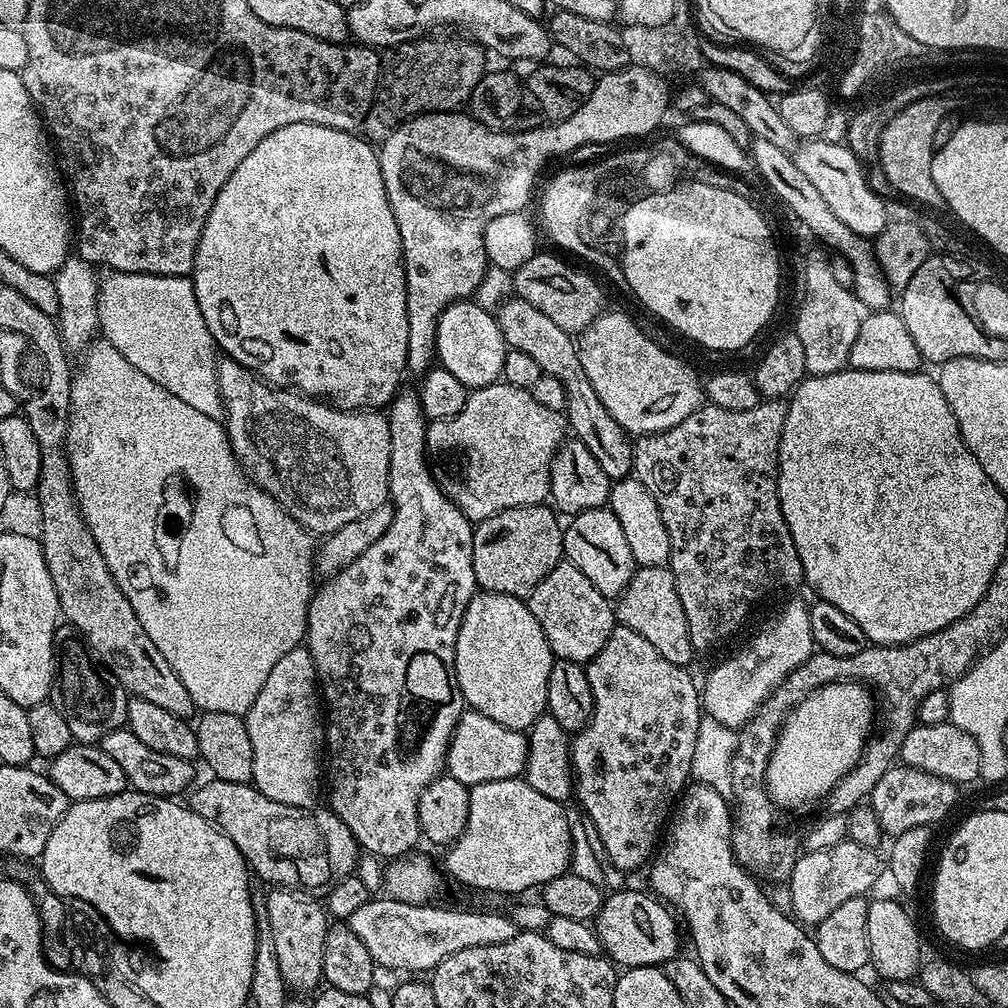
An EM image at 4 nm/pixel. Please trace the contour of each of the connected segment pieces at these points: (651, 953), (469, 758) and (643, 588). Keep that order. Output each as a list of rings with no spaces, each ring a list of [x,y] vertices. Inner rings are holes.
[[[628,888],[625,892],[609,895],[594,921],[601,949],[607,959],[621,969],[655,968],[676,959],[678,955],[676,947],[680,944],[680,936],[676,933],[677,917],[655,895],[645,892]]]
[[[466,710],[456,723],[452,740],[448,744],[446,772],[447,775],[458,778],[458,782],[471,786],[523,777],[527,761],[528,737],[524,732],[498,726],[494,718],[486,718],[486,714]]]
[[[637,567],[626,590],[615,601],[614,611],[619,627],[642,634],[642,638],[646,638],[646,642],[650,642],[650,646],[654,646],[654,650],[662,654],[662,658],[675,664],[691,665],[694,653],[690,630],[686,626],[686,610],[682,610],[682,598],[678,598],[671,567]]]

